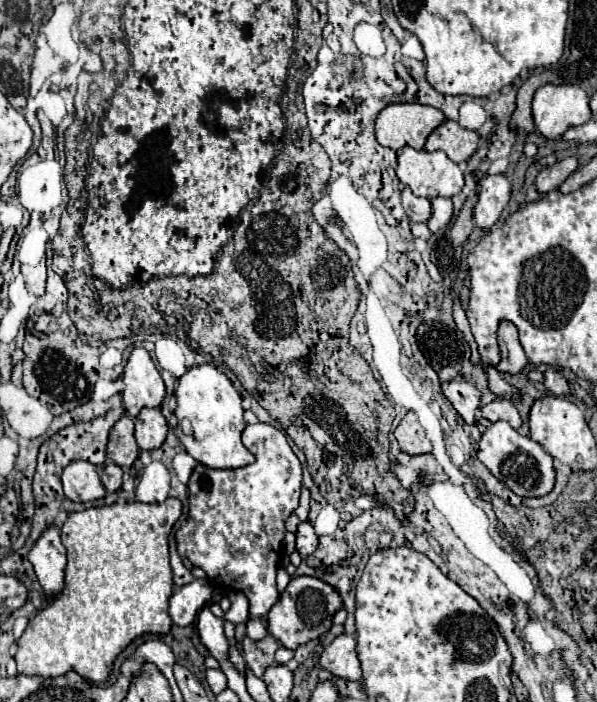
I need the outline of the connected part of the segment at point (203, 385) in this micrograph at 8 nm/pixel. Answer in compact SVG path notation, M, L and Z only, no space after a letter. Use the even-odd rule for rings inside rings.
M199 364L189 368L177 380L175 398L177 420L181 422L183 418L189 418L193 424L193 436L185 436L183 432L179 432L179 440L197 462L207 464L209 468L241 468L243 464L251 464L251 460L255 460L239 440L245 428L241 394L233 388L231 380L219 368L211 364Z

